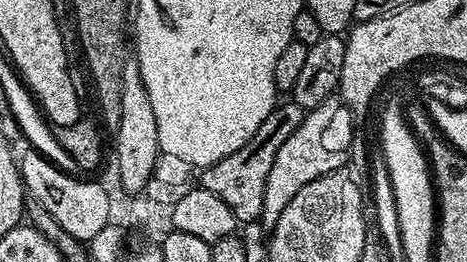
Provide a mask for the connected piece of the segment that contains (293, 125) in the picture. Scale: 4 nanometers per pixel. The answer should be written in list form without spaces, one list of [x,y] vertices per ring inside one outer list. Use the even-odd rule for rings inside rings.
[[[278,102],[267,117],[267,121],[259,125],[252,139],[248,139],[239,149],[235,149],[235,153],[223,157],[200,172],[199,186],[215,193],[219,201],[224,201],[231,209],[231,213],[235,213],[238,224],[256,224],[260,220],[263,209],[263,191],[267,189],[267,177],[271,173],[271,165],[275,162],[275,153],[279,153],[283,141],[287,141],[287,137],[291,137],[291,133],[299,129],[306,114],[307,112],[295,102]]]

